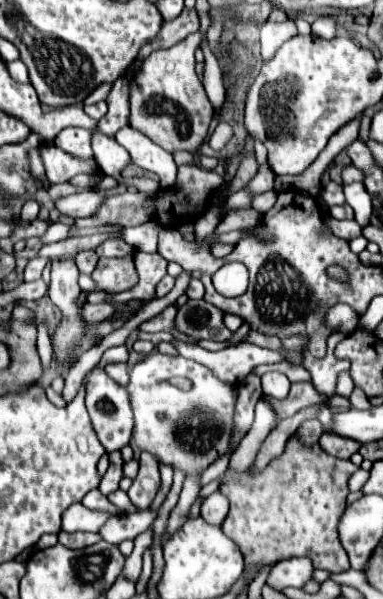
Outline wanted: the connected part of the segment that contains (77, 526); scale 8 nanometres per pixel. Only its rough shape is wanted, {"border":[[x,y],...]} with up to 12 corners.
{"border":[[82,503],[62,513],[62,529],[98,531],[110,515]]}

